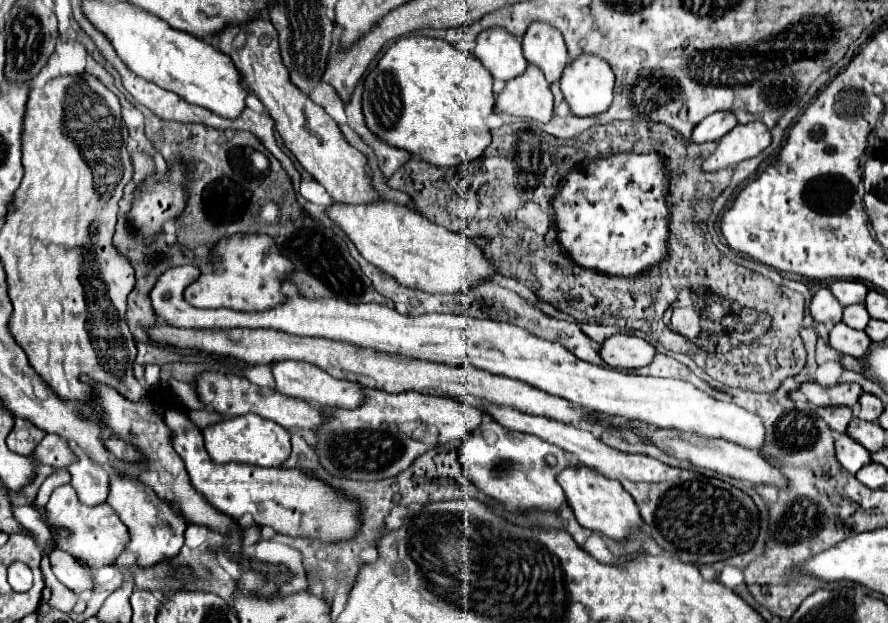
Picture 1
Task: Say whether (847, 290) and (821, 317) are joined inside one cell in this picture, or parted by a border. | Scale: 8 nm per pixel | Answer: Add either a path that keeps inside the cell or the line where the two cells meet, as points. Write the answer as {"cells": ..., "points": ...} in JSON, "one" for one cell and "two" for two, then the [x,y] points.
{"cells":"two","points":[[827,286],[830,288],[832,295],[836,297],[836,299],[839,301],[839,304],[843,307]]}

